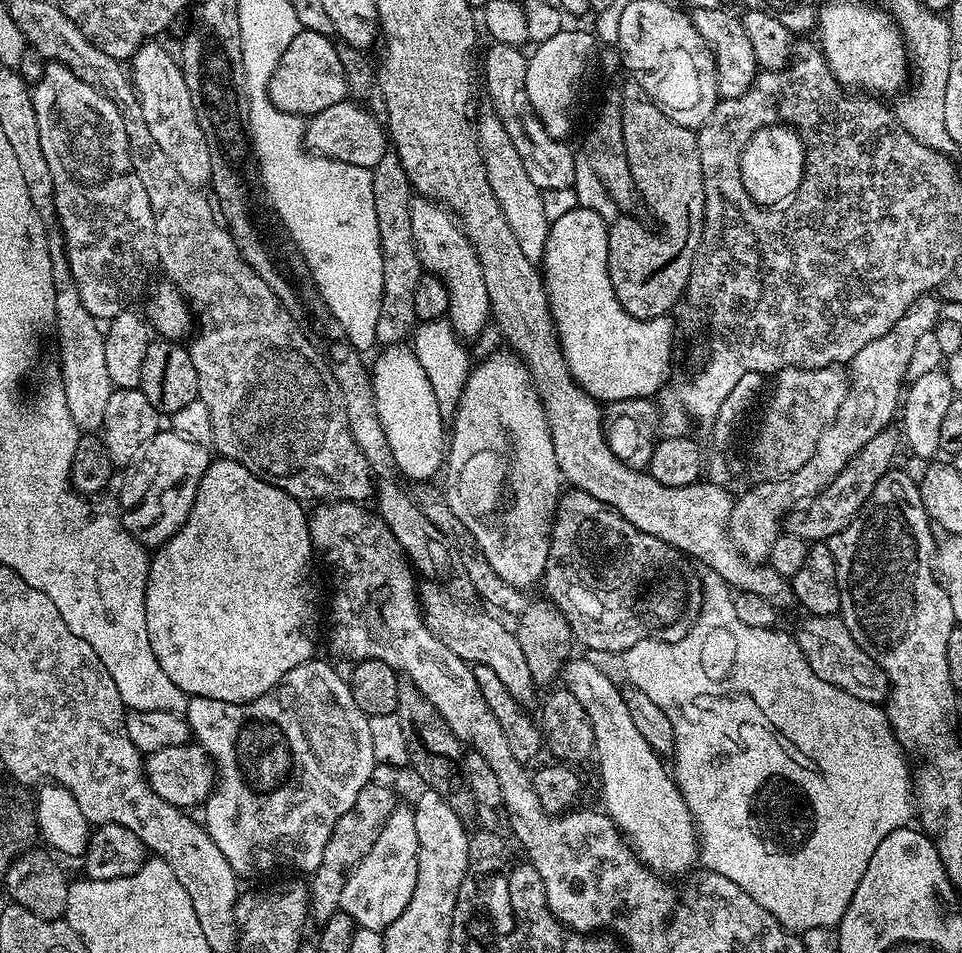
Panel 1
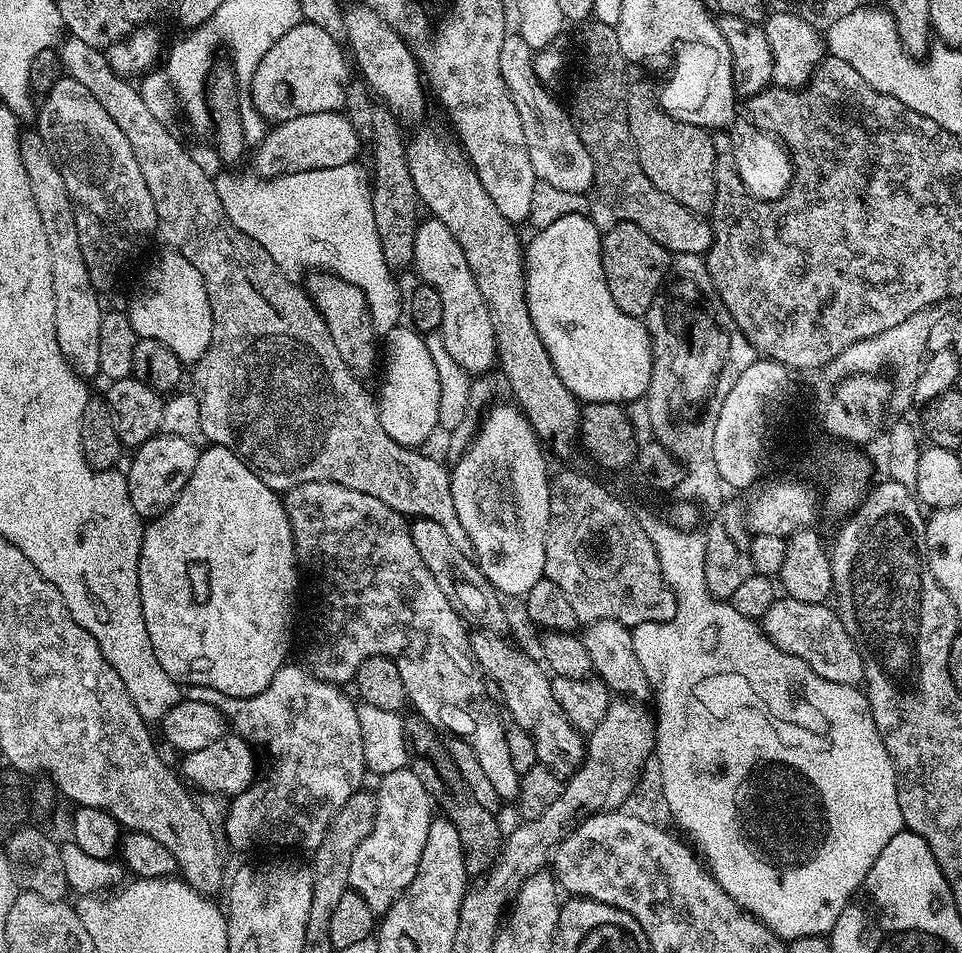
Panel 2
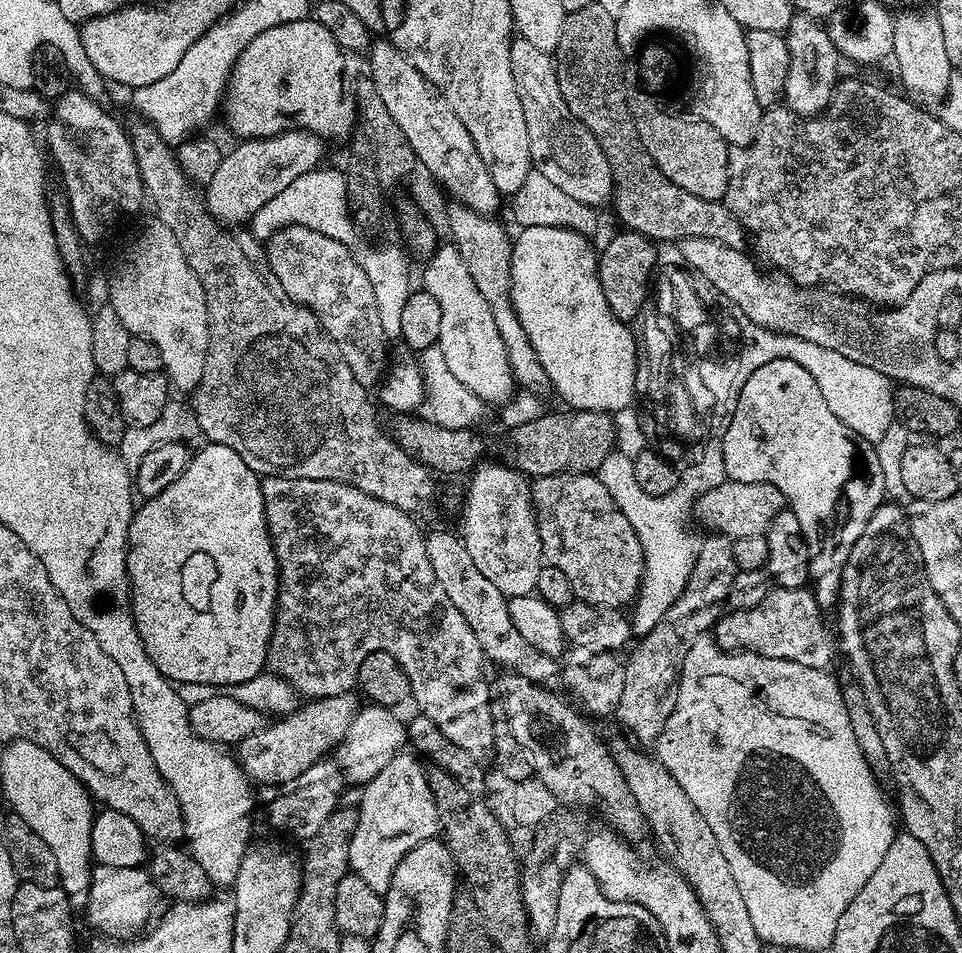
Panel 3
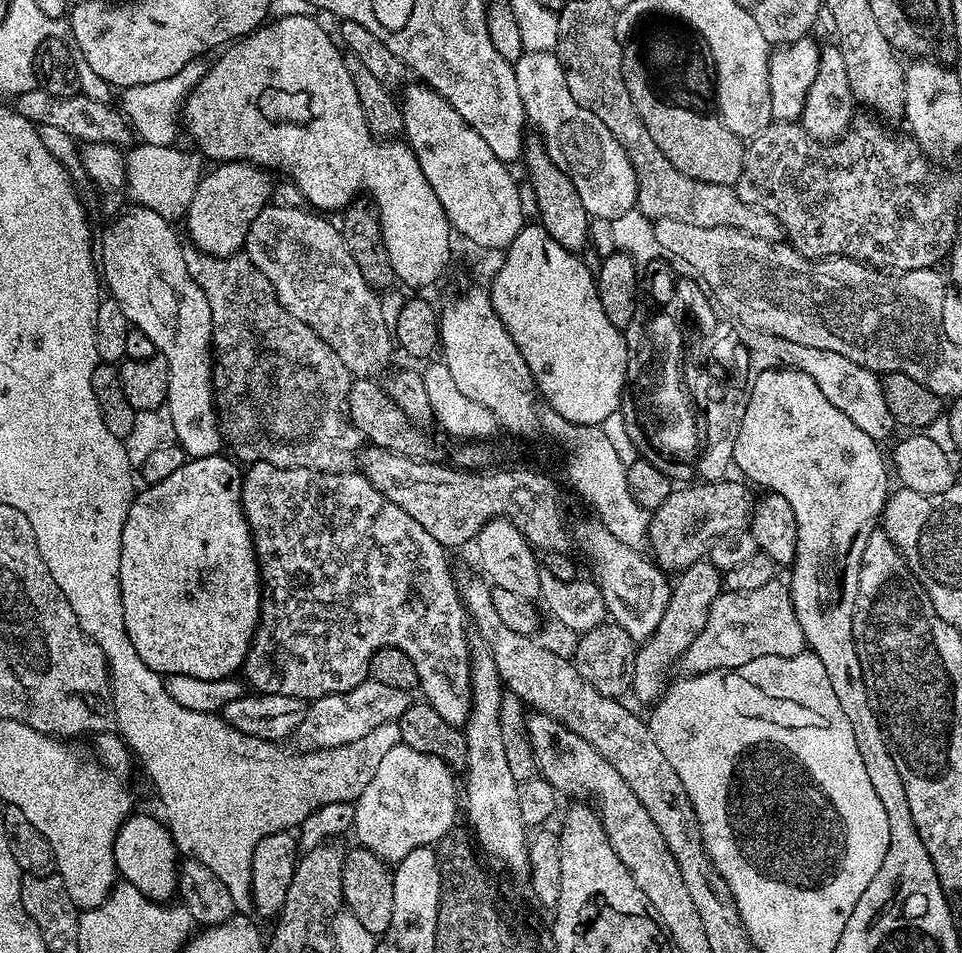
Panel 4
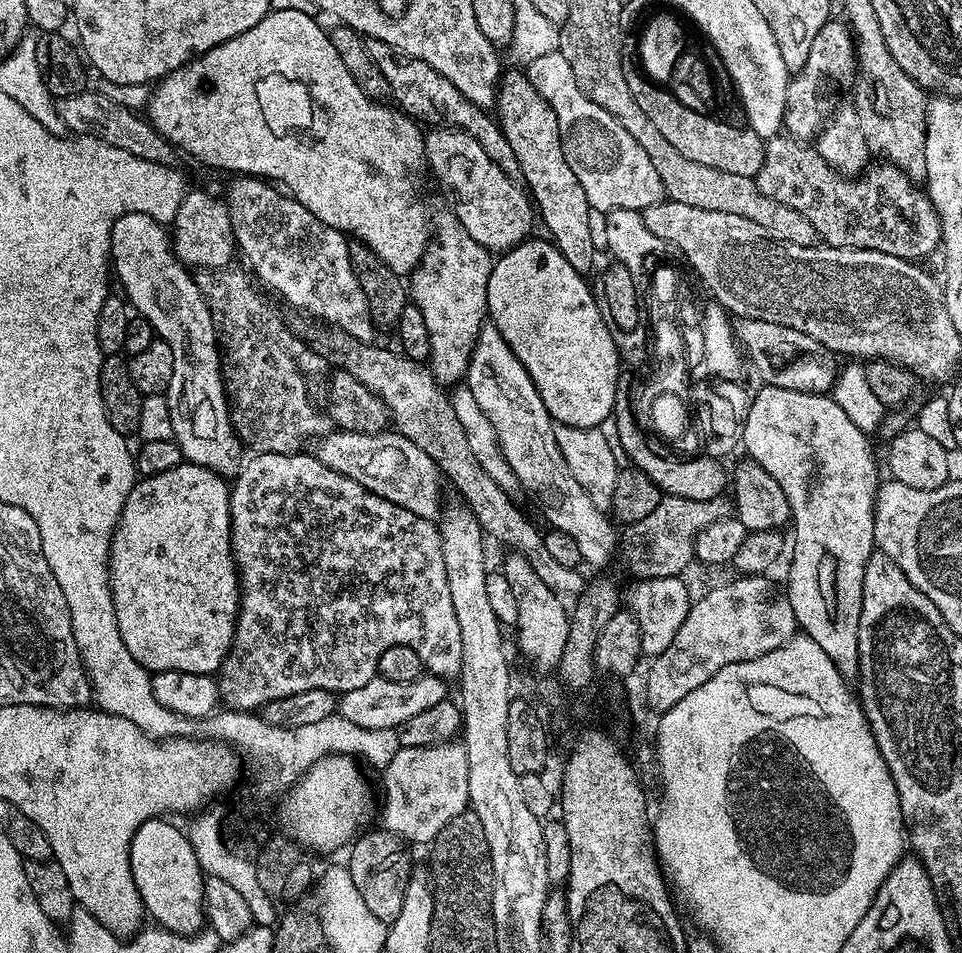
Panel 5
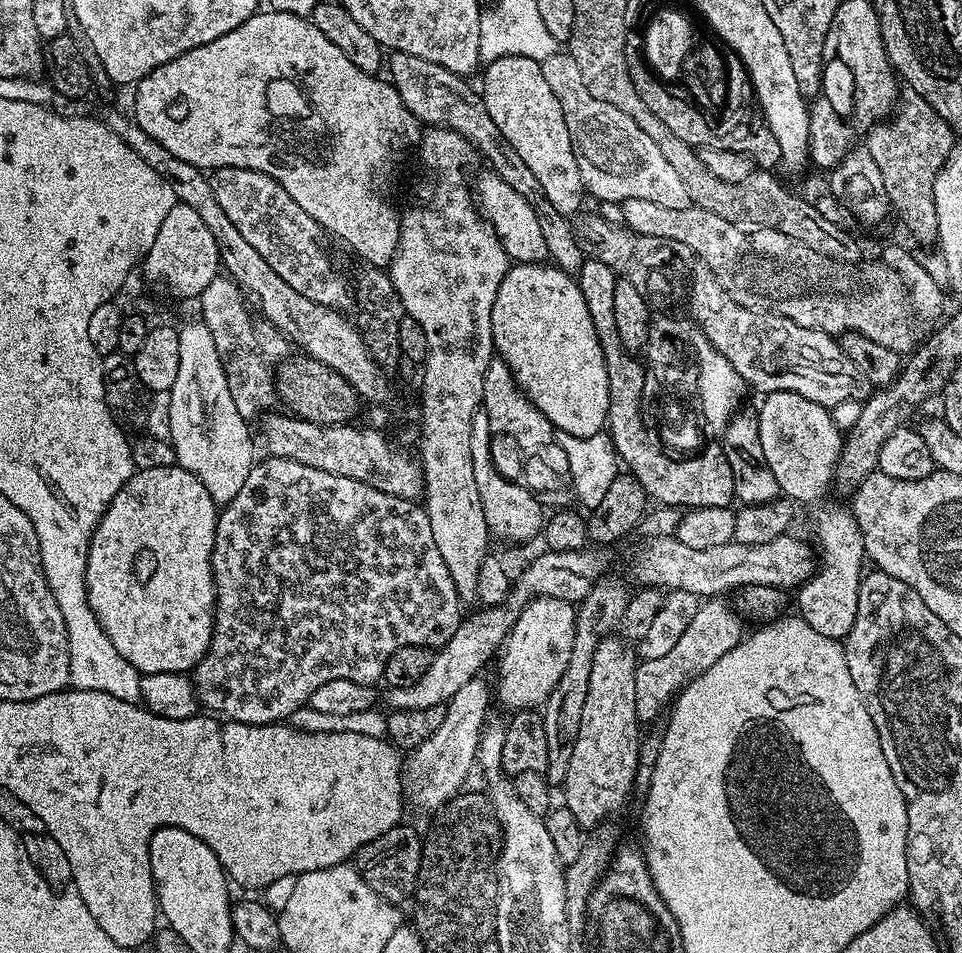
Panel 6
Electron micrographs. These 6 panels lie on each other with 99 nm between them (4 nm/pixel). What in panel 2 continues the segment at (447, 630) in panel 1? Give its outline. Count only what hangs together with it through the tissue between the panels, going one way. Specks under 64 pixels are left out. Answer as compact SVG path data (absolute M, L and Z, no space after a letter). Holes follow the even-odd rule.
M483 630L473 631L473 632L471 633L471 636L470 636L470 639L471 639L471 641L472 641L472 657L474 657L474 659L476 660L476 665L479 666L479 668L480 668L480 670L481 670L481 673L483 673L483 675L484 675L485 677L487 677L487 679L488 679L489 681L491 681L491 683L492 683L493 685L495 685L494 683L496 683L497 686L500 687L500 696L501 696L501 697L499 696L499 699L502 701L502 704L503 704L503 700L502 700L502 699L504 699L504 704L505 704L505 705L503 704L503 707L506 709L506 712L507 712L507 708L506 708L506 707L508 707L508 712L509 712L510 715L512 715L512 721L511 721L511 723L512 723L513 725L515 725L515 727L517 727L517 728L521 728L522 730L526 730L526 734L527 734L527 735L529 736L529 738L532 739L532 741L534 742L534 750L536 751L536 759L537 759L537 761L539 761L539 763L541 763L541 764L546 765L547 768L552 769L552 771L555 772L555 773L557 773L557 774L571 774L571 773L575 772L576 769L579 768L581 764L584 763L584 755L585 755L585 753L586 753L586 740L585 740L585 737L582 735L582 733L580 733L579 730L577 730L577 728L574 727L574 725L572 725L572 723L570 722L570 718L566 718L566 714L565 714L564 711L562 710L562 706L558 706L558 698L554 698L554 690L552 689L552 676L549 675L549 673L546 671L545 665L544 665L543 663L541 663L541 661L540 661L539 659L537 659L537 657L536 657L536 660L537 660L537 661L536 661L534 657L532 657L532 656L527 656L527 654L524 653L522 649L520 649L520 648L515 648L515 646L512 645L511 642L508 641L506 637L507 637L507 635L501 634L501 633L499 633L499 632L485 632L485 631L483 631Z

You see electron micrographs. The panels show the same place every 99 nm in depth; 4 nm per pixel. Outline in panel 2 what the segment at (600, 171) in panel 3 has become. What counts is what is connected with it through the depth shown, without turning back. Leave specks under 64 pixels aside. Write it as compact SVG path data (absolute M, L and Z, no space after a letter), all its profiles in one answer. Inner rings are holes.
M518 34L505 35L502 51L498 53L498 70L502 70L502 82L510 90L510 98L522 118L522 134L526 134L526 150L530 154L530 166L534 166L537 181L545 180L559 190L587 193L593 187L596 175L590 152L576 132L572 117L547 92L545 81L538 78L532 61L534 49Z

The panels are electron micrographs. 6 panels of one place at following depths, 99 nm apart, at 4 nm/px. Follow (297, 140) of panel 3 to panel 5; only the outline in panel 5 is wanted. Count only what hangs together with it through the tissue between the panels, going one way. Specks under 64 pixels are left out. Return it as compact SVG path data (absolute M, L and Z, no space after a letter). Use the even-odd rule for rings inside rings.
M185 191L178 214L170 225L170 239L178 259L192 270L227 268L233 263L232 252L237 251L227 203L208 192Z

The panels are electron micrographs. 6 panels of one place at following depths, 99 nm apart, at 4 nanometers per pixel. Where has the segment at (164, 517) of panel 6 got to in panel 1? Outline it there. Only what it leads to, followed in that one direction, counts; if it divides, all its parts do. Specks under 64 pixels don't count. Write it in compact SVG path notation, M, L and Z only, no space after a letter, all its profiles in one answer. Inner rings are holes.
M216 458L211 461L202 474L202 482L198 482L198 494L194 498L194 506L186 518L186 522L170 537L165 544L155 549L148 565L148 581L146 582L146 630L150 634L150 646L154 650L154 658L158 658L158 666L166 670L166 678L178 686L185 696L201 696L214 698L218 702L234 702L245 704L262 694L266 694L294 666L302 666L317 655L316 652L316 596L312 593L312 580L308 571L312 568L312 539L308 529L309 513L304 512L305 505L295 500L286 490L250 474L246 466L233 460Z

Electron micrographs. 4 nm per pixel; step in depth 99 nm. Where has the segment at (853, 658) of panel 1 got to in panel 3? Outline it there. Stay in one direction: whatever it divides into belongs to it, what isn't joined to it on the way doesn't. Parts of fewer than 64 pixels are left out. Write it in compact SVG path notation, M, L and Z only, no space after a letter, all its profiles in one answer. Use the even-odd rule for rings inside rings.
M773 587L754 607L725 611L716 621L714 639L725 650L757 652L766 658L793 660L802 666L828 670L836 660L836 652L838 656L838 640L823 615L820 603L807 587Z

